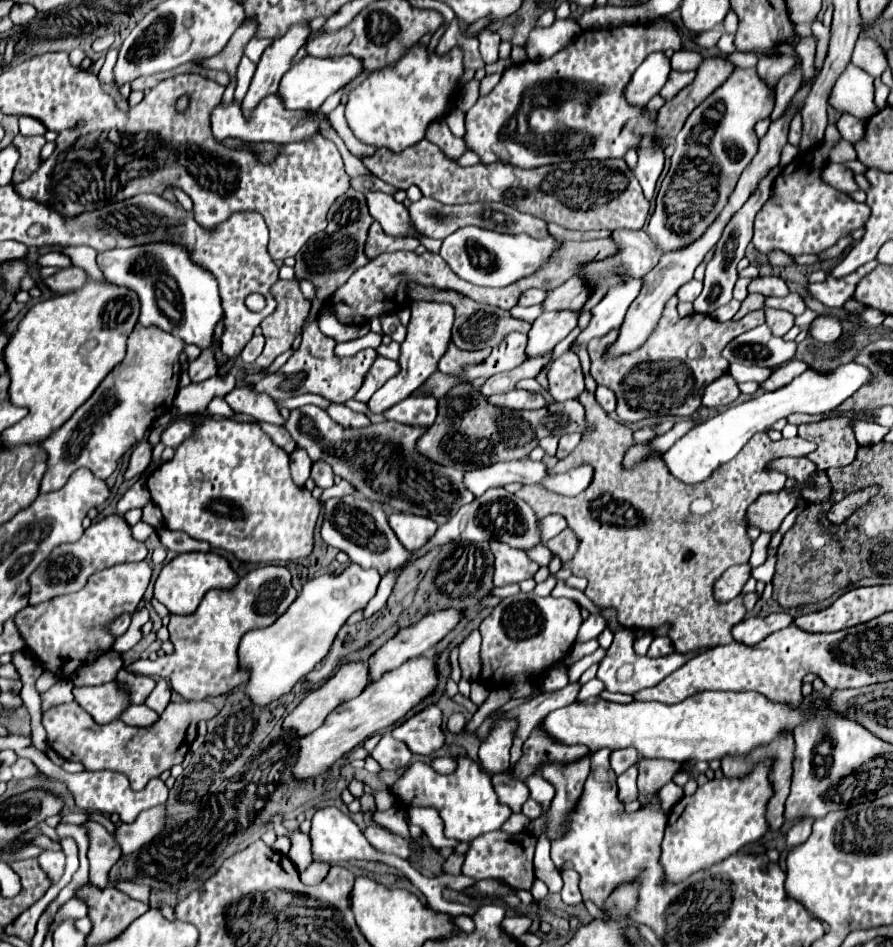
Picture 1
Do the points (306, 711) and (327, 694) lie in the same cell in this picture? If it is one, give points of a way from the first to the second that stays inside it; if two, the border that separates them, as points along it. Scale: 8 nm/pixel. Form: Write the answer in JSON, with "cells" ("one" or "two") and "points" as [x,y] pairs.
{"cells":"one","points":[[315,699]]}

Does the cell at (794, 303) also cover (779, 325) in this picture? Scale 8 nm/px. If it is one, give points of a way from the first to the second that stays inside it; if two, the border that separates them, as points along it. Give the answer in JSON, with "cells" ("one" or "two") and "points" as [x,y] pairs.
{"cells":"two","points":[[765,308],[783,309],[792,313],[792,315],[795,316],[795,318]]}

